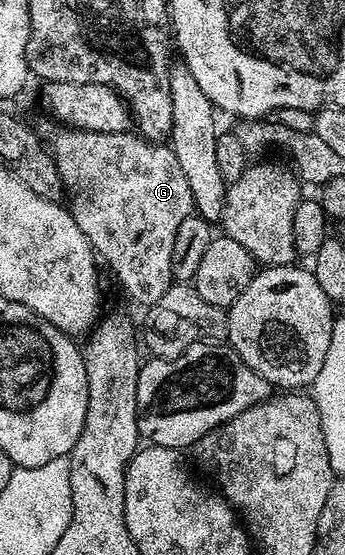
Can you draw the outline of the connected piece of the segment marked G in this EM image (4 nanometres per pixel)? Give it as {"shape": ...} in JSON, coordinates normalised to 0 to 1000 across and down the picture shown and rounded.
{"shape":[[[157,223],[148,229],[148,234],[128,241],[128,256],[142,268],[145,283],[157,286],[188,344],[206,350],[203,364],[197,362],[197,377],[220,396],[232,418],[243,418],[243,425],[255,425],[255,432],[272,441],[275,459],[304,477],[307,472],[319,477],[322,490],[342,499],[342,508],[365,521],[368,533],[383,542],[403,544],[412,555],[446,551],[452,541],[464,541],[464,533],[475,533],[475,526],[487,526],[487,519],[504,508],[504,499],[499,497],[499,440],[510,440],[510,416],[522,411],[522,404],[533,404],[533,396],[545,396],[565,384],[557,339],[545,339],[545,324],[533,317],[533,308],[522,305],[522,288],[510,288],[504,272],[493,268],[490,261],[438,259],[388,238],[293,241],[264,234],[217,234],[177,223]]]}

